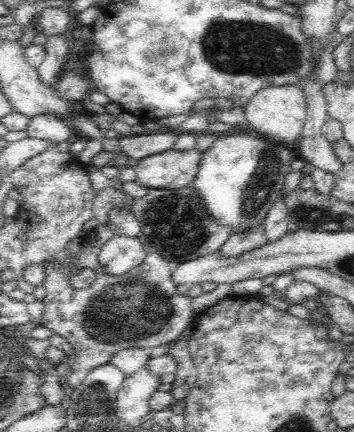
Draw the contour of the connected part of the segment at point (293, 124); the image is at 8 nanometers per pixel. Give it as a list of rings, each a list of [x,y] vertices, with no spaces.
[[[267,85],[255,93],[255,97],[252,97],[252,101],[248,102],[244,112],[246,123],[260,136],[272,139],[287,147],[298,147],[300,141],[302,141],[302,133],[304,133],[307,107],[306,95],[299,85]]]

